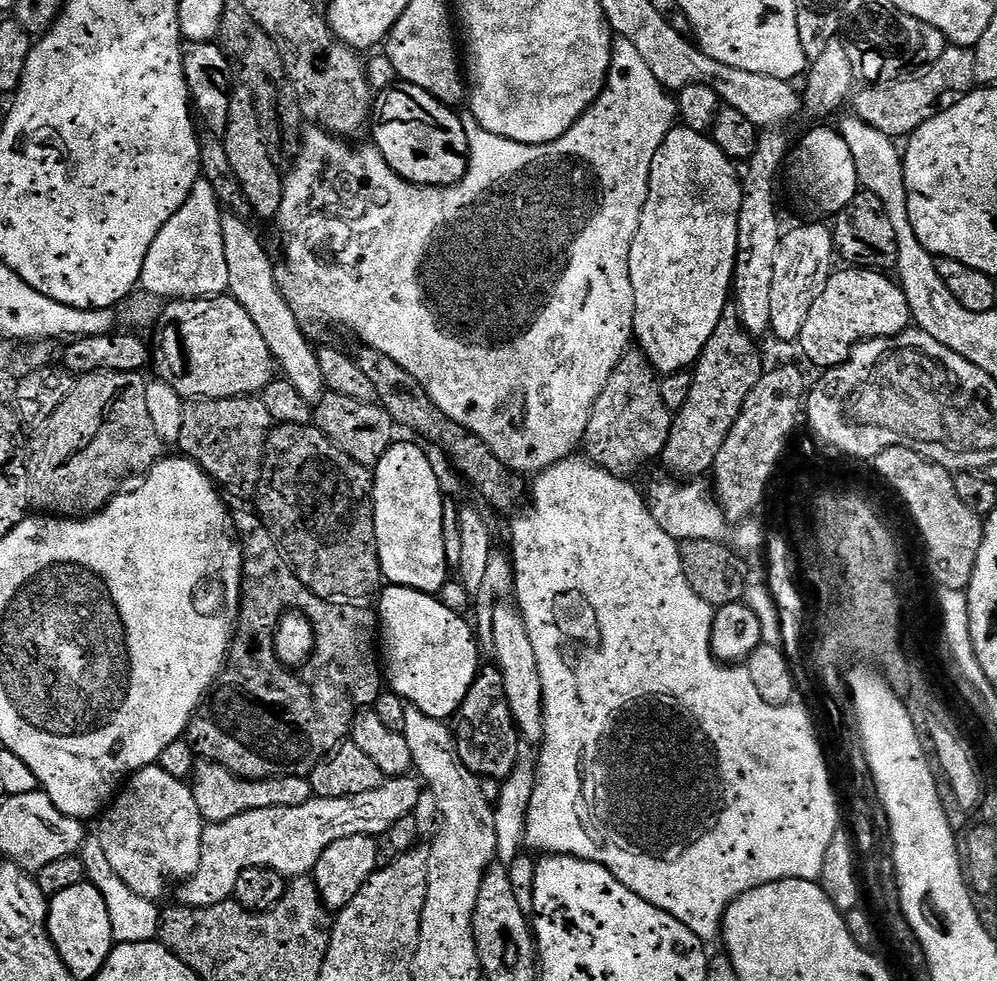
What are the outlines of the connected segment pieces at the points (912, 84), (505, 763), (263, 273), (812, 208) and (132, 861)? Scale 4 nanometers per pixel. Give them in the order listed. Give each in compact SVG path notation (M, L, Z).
M945 47L938 62L915 74L905 75L889 84L861 87L851 97L851 107L856 107L853 108L855 115L859 116L862 122L874 126L874 130L882 130L882 134L893 138L907 138L923 124L930 122L930 118L950 110L950 106L957 104L967 92L977 87L974 78L974 56L975 51L971 48Z
M481 667L477 672L462 706L450 721L450 727L458 758L462 758L465 766L478 778L485 776L503 782L514 770L522 737L506 698L506 682L499 667L491 667Z
M228 214L222 222L222 242L226 246L226 270L230 270L228 292L254 318L254 326L270 346L275 367L291 382L313 406L319 404L326 391L322 370L318 370L317 349L312 348L310 336L303 332L294 311L283 298L282 290L275 281L274 260L268 257L260 236L244 221L240 214Z
M835 127L812 128L800 140L800 145L793 147L790 159L786 164L786 176L792 183L792 192L796 200L816 218L832 218L844 209L854 198L860 188L858 170L854 166L854 154L850 154L850 146L846 146L846 138L842 138Z
M159 766L143 768L128 777L118 795L99 817L100 836L98 842L102 850L106 850L106 858L113 868L114 874L134 890L134 894L142 894L147 900L163 901L172 880L183 882L191 879L200 868L204 857L204 830L206 822L198 810L198 802L194 802L191 787L178 778L170 778L166 770Z

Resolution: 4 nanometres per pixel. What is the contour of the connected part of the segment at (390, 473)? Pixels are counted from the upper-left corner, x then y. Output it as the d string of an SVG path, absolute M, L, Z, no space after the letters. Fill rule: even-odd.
M394 442L377 462L372 478L378 558L388 584L439 594L450 580L444 541L444 492L432 460L416 444Z

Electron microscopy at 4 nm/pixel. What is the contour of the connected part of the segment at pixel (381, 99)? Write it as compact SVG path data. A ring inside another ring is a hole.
M395 82L389 88L379 89L374 100L374 123L371 125L375 148L384 155L388 163L403 180L421 184L427 188L446 188L457 184L468 169L468 135L464 121L455 116L449 105L438 102L426 90L413 84Z

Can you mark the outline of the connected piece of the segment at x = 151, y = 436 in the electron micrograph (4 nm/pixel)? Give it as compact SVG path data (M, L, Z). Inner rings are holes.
M86 372L77 379L74 390L66 398L66 402L62 402L62 406L58 406L58 410L54 410L54 414L43 425L42 432L44 437L40 440L40 445L30 452L30 471L32 473L32 490L34 493L35 503L40 503L45 513L51 514L57 518L87 518L95 516L97 512L102 511L106 505L119 496L124 484L131 476L135 478L143 477L152 471L152 467L156 465L156 461L165 455L166 445L163 440L158 438L158 430L154 430L154 421L150 419L150 410L146 406L146 386L148 380L139 372Z

